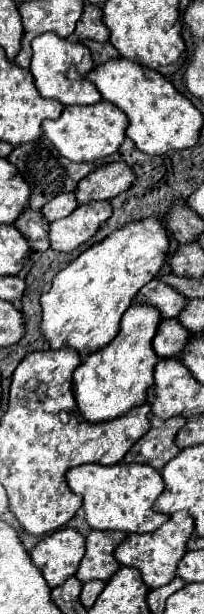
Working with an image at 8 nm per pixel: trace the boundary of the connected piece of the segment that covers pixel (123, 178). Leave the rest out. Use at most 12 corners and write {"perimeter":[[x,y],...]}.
{"perimeter":[[105,163],[81,179],[79,203],[107,201],[129,189],[125,163]]}

